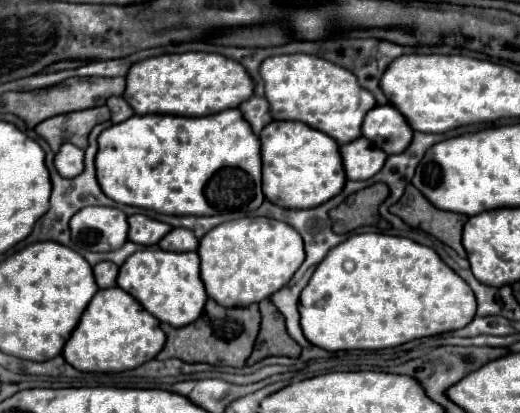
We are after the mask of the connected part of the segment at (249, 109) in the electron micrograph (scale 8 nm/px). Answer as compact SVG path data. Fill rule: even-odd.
M251 96L249 100L245 100L239 110L243 112L243 118L251 124L253 132L259 134L261 128L265 124L271 122L271 112L269 112L269 104L265 98L257 98L257 96Z

